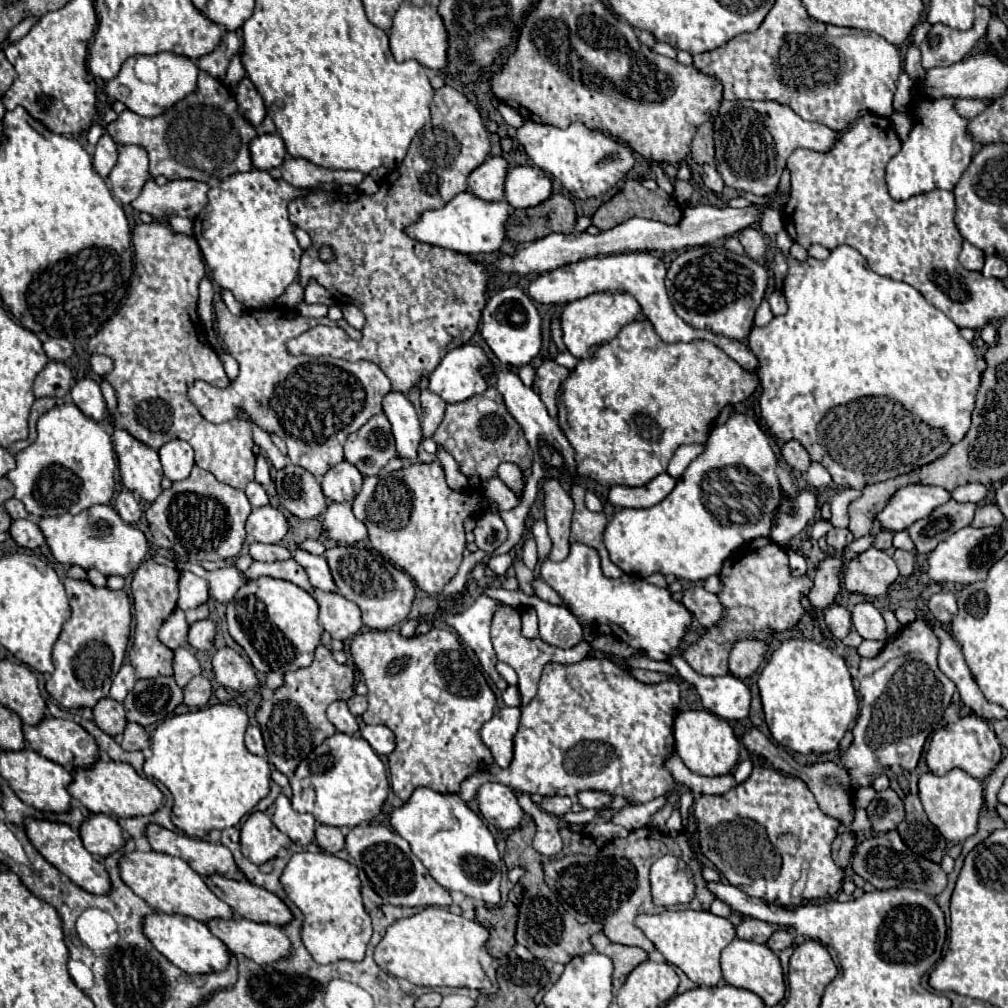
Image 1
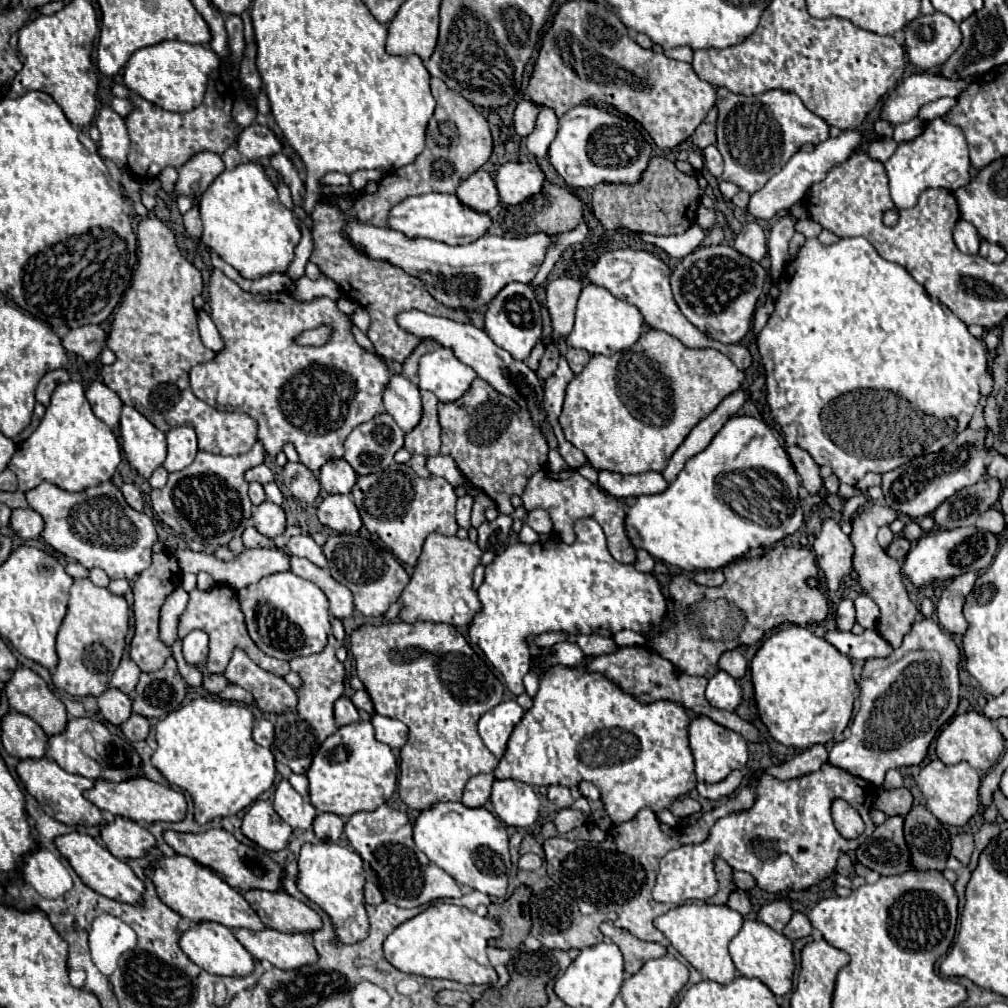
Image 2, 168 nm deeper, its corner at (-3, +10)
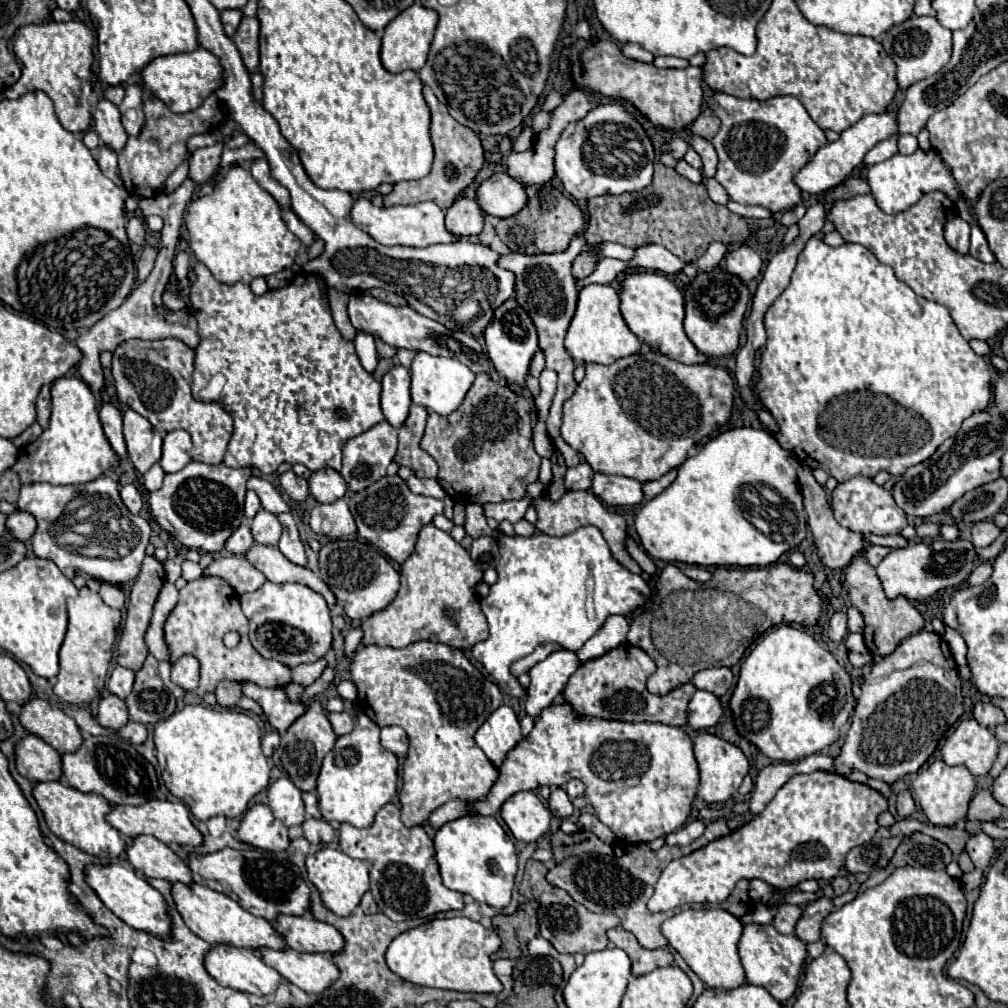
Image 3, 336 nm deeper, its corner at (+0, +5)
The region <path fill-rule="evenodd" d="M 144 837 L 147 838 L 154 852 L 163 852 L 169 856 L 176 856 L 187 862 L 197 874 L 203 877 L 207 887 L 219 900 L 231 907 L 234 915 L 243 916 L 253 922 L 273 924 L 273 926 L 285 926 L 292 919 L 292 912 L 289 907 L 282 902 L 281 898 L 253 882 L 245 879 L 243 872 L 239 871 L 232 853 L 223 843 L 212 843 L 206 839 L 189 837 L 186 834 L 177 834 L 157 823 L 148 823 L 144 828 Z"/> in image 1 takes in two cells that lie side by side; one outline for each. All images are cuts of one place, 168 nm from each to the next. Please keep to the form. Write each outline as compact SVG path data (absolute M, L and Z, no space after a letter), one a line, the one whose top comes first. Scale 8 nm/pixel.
M148 823L148 826L144 828L144 837L151 844L154 852L163 852L163 854L181 858L202 877L209 876L209 874L220 874L235 880L245 879L245 875L239 871L239 867L232 859L231 851L223 843L214 844L206 841L206 839L197 839L186 834L177 834L177 832L163 828L163 826L159 826L157 823Z
M209 874L203 880L219 900L231 907L234 915L280 927L292 919L292 912L279 896L247 879L235 880L220 874Z

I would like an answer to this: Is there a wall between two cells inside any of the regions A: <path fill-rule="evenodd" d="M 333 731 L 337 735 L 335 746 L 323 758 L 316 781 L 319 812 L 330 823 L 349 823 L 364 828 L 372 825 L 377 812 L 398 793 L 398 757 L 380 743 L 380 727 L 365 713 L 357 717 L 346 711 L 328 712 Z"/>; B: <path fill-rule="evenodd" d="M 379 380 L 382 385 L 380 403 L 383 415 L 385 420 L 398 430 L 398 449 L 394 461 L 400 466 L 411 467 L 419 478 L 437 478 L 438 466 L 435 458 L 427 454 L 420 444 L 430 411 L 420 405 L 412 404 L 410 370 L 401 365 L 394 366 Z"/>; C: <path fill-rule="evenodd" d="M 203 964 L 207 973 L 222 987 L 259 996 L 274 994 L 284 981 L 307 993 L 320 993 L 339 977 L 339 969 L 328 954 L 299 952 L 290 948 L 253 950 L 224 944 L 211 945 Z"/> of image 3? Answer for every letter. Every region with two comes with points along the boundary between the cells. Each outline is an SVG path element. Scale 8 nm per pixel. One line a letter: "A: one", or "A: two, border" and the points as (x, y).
A: two, border (355, 717), (352, 729), (345, 734), (337, 736)
B: two, border (412, 404), (406, 418), (398, 429)
C: two, border (256, 950), (256, 954), (283, 981)

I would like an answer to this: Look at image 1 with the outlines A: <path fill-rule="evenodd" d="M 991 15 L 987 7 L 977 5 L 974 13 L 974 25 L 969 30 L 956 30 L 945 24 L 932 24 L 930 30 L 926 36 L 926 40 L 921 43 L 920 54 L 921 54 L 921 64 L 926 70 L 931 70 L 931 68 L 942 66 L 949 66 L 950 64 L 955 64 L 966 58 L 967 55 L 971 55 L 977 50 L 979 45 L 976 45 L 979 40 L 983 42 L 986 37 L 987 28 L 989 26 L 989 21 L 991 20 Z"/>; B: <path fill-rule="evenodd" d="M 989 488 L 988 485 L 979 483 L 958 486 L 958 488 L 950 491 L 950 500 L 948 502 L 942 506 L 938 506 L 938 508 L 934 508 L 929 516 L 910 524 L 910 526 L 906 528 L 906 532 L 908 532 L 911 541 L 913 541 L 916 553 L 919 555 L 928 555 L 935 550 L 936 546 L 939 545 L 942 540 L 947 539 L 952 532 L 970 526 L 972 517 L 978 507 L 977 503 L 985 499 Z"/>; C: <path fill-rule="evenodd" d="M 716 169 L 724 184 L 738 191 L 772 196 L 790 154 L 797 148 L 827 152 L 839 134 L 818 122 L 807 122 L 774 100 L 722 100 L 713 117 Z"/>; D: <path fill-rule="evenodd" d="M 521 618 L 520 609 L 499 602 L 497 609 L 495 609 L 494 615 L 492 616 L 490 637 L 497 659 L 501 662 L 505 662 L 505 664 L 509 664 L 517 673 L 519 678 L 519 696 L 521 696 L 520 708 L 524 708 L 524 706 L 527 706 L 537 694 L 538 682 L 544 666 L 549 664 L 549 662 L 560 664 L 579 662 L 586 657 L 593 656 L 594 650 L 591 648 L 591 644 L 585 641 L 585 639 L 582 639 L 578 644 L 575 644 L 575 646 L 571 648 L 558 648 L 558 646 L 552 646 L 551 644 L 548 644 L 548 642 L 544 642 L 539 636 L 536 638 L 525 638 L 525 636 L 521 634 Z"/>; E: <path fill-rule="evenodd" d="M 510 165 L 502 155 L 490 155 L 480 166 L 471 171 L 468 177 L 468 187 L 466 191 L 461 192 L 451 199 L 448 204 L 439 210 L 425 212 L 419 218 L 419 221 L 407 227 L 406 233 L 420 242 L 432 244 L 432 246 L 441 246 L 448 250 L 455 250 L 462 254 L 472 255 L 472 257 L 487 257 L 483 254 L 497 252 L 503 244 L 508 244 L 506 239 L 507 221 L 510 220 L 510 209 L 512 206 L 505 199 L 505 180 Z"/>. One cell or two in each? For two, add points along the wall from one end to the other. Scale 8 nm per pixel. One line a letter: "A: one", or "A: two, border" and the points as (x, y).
A: one
B: two, border (950, 499), (961, 503), (972, 502), (976, 504)
C: one
D: one
E: two, border (466, 191), (473, 192), (484, 199), (503, 200)

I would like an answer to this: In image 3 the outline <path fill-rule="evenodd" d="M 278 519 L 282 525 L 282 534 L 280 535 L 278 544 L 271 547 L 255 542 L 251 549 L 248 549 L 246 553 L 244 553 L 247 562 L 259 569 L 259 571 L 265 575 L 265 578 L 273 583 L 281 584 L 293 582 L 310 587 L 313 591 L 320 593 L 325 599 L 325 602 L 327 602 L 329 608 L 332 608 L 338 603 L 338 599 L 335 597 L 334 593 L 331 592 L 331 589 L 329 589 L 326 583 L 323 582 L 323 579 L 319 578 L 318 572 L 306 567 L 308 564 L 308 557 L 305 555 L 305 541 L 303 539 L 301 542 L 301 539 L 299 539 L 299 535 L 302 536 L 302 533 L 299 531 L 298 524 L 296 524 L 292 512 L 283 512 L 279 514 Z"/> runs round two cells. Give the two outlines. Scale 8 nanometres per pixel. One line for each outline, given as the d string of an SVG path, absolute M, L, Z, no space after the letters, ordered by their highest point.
M292 512L279 514L278 519L282 525L282 534L276 547L279 548L279 551L289 561L296 565L306 566L308 564L308 557L305 555L305 541L303 539L301 542L301 539L299 539L299 535L302 536L302 533L299 531L298 524L296 524Z
M255 542L251 549L244 553L247 562L259 569L268 581L273 583L299 583L306 585L320 593L327 602L329 608L338 603L337 597L331 592L331 589L319 578L316 570L309 569L306 566L296 565L289 561L279 548L274 546L261 545Z

